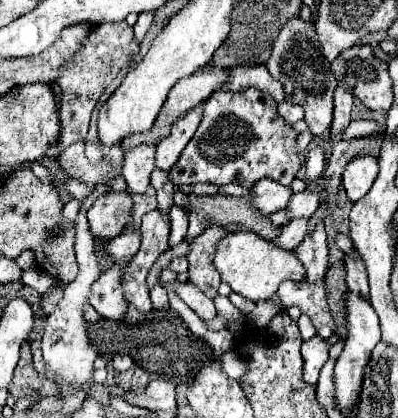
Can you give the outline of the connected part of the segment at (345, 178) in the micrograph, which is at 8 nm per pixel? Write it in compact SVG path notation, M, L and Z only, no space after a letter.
M358 156L348 162L344 174L342 174L342 186L346 188L346 194L352 202L360 200L370 186L374 184L378 174L378 162L372 156Z

